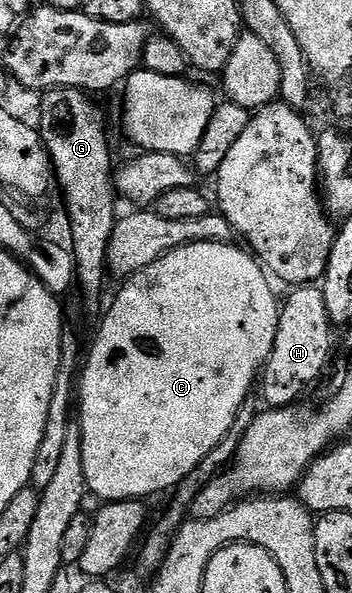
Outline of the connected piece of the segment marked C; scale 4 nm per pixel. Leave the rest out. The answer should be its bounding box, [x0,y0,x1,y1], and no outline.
[77,242,281,503]

